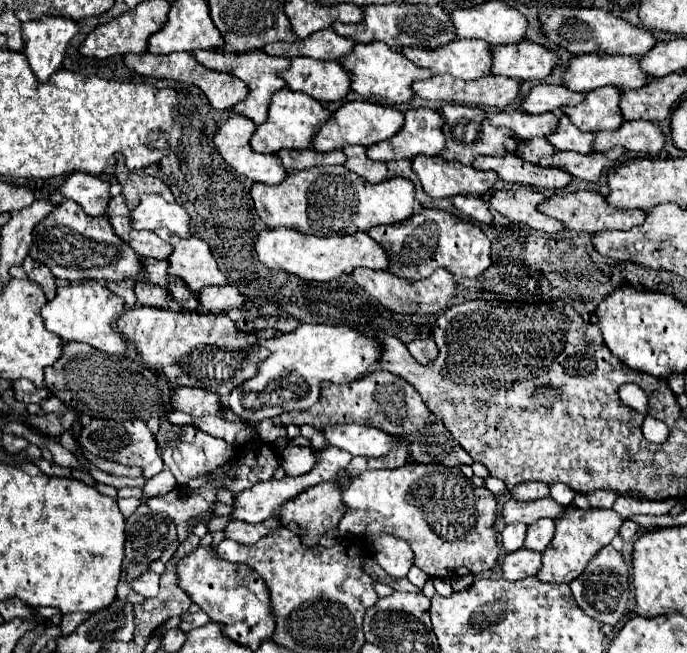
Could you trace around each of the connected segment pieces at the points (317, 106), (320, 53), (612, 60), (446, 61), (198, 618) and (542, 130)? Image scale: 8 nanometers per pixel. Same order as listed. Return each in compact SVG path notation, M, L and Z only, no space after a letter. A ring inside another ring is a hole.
M288 88L276 92L272 96L270 108L268 108L268 118L264 124L260 124L250 138L250 146L254 152L264 152L264 154L276 154L278 150L304 150L312 146L312 136L314 132L330 118L330 112L314 98L310 98L304 92L292 92Z
M332 28L326 30L318 30L316 34L304 38L304 40L296 40L296 42L272 42L268 46L264 46L262 50L270 56L286 56L286 58L294 58L294 56L310 56L316 60L340 60L344 54L348 54L354 48L354 42L338 36Z
M582 54L570 60L562 72L564 86L586 94L600 86L616 86L632 90L648 84L648 74L640 70L638 58L610 56L610 54Z
M454 40L434 50L408 46L402 54L432 74L450 74L460 80L478 80L486 76L492 66L490 46L480 40Z
M186 612L186 614L182 614L182 620L180 620L178 628L180 628L180 630L184 630L184 632L188 632L188 630L192 630L192 628L204 626L206 622L208 622L208 616L206 616L204 612L196 612L196 614Z
M502 110L490 114L488 120L492 122L492 126L510 128L520 140L530 140L534 136L548 136L558 126L558 116L552 112L528 114L522 110Z

